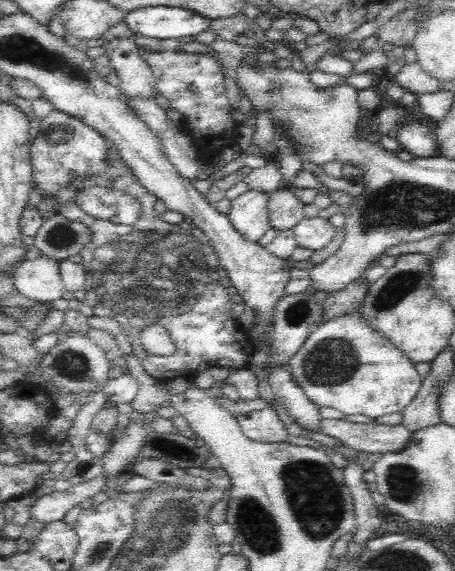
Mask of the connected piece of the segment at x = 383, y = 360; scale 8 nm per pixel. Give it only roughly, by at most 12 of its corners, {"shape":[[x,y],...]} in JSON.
{"shape":[[364,319],[318,326],[288,361],[320,408],[402,413],[423,381]]}

